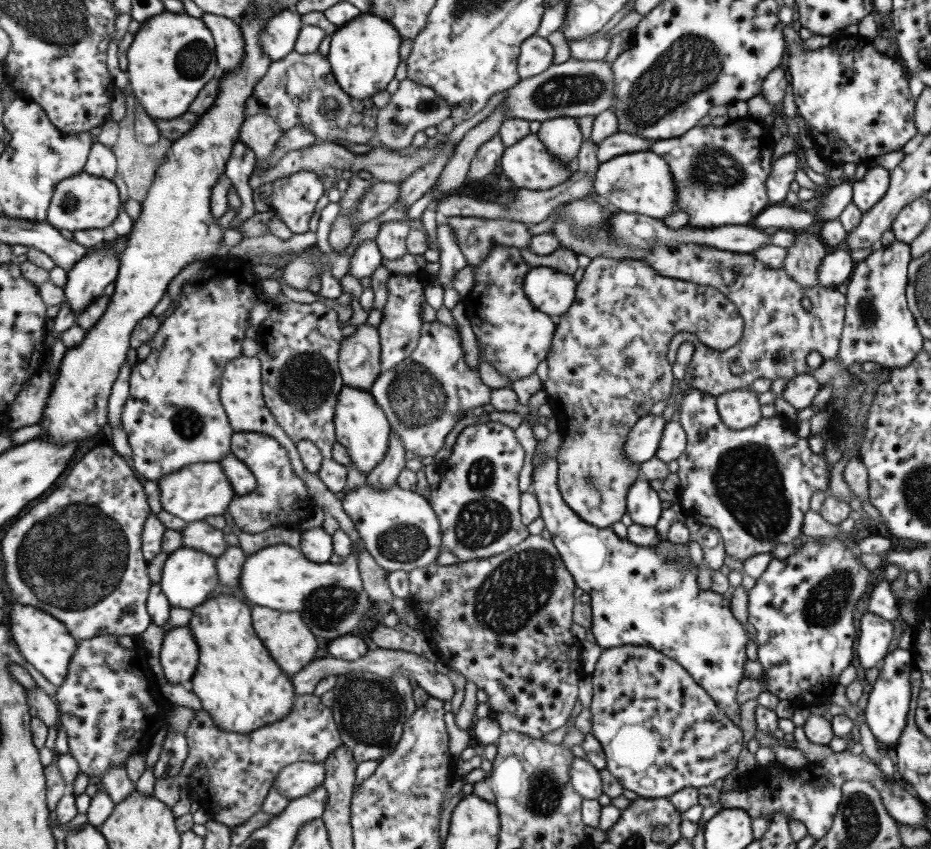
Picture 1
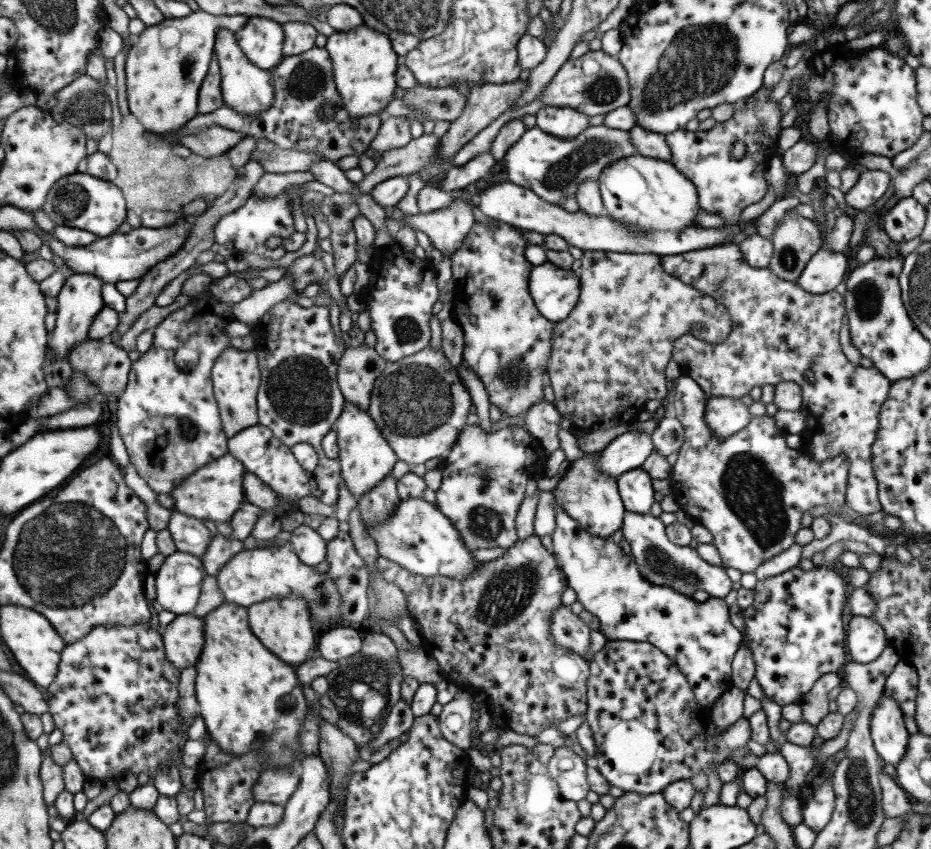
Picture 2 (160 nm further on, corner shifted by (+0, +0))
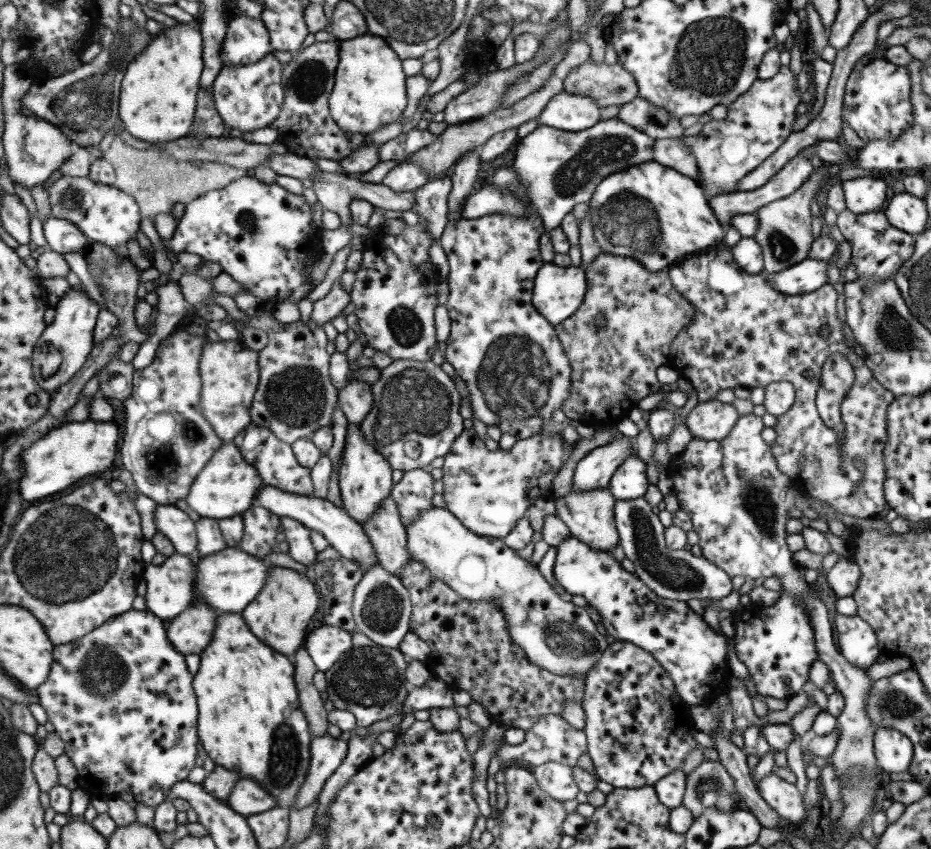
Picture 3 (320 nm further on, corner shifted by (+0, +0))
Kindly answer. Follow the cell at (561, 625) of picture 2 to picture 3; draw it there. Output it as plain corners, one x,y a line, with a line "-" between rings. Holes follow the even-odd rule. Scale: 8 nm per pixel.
429,508
419,513
413,523
404,527
405,550
413,561
420,562
433,578
441,580
449,589
465,600
488,600
492,598
503,613
511,641
521,648
529,662
551,674
585,675
593,668
598,656
608,646
603,635
597,632
584,607
575,606
564,594
556,593
551,584
541,576
529,561
519,558
516,552
504,546
502,540
477,536
466,530
445,508

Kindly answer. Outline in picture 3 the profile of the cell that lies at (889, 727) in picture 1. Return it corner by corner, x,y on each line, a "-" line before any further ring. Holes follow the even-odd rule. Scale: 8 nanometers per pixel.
880,726
874,732
872,747
876,764
883,772
908,772
912,744
904,734

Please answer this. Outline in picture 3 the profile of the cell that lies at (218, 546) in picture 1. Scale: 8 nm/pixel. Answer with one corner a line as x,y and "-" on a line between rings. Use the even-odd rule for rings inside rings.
159,505
155,512
155,523
157,523
158,534
165,535
176,547
176,553
189,555
198,550
199,539
197,539
197,524
187,512
175,505

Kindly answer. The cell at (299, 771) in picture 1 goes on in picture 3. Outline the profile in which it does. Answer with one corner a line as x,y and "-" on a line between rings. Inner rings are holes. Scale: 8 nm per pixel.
245,778
237,781
233,792
229,794
227,805
233,812
247,817
275,807
276,800
272,794
261,789
255,780

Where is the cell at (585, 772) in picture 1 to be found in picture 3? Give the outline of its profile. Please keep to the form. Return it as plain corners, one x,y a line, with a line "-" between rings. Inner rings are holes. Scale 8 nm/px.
545,762
531,768
541,791
555,801
573,800
579,792
571,774
572,767
558,762

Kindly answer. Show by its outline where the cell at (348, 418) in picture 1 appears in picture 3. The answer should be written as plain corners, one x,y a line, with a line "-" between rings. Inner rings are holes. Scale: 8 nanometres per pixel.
347,425
344,440
343,458
338,471
341,507
353,521
363,525
373,515
373,511
377,511
381,500
390,494
392,468
383,454
364,441
358,425

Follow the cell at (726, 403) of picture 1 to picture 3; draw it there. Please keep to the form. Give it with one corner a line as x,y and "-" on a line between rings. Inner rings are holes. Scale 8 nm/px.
716,399
698,402
685,416
684,425
692,438
700,441
720,441
736,424
738,414
729,403

